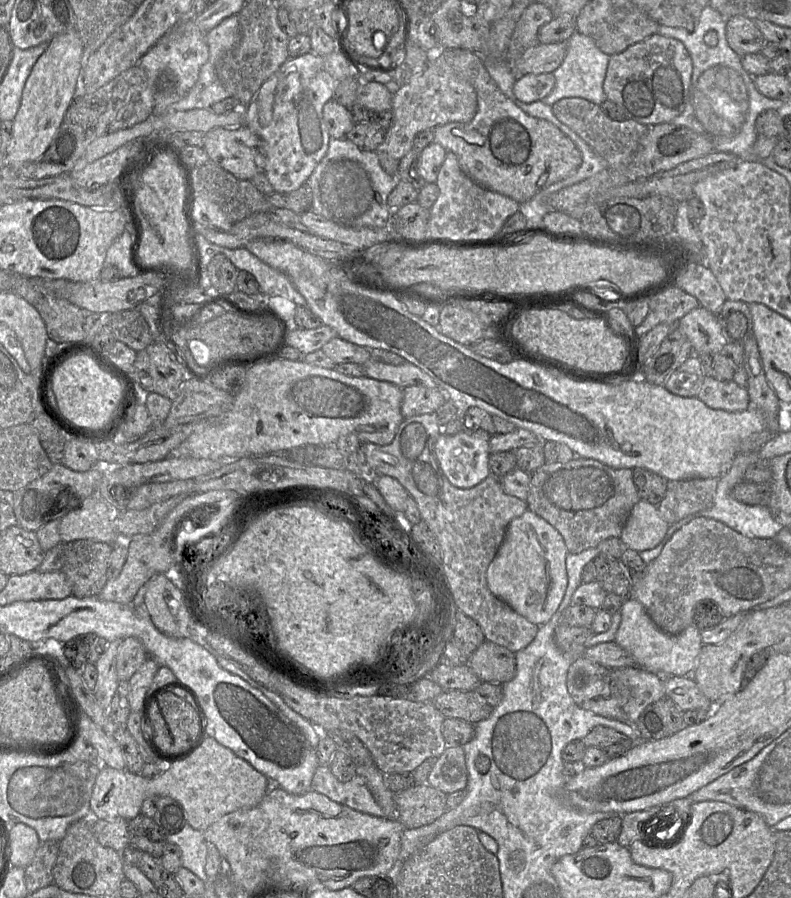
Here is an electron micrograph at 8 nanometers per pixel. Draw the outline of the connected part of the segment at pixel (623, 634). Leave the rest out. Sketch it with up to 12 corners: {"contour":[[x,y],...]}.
{"contour":[[635,598],[624,600],[614,641],[636,666],[692,674],[703,646],[691,624],[667,634]]}

